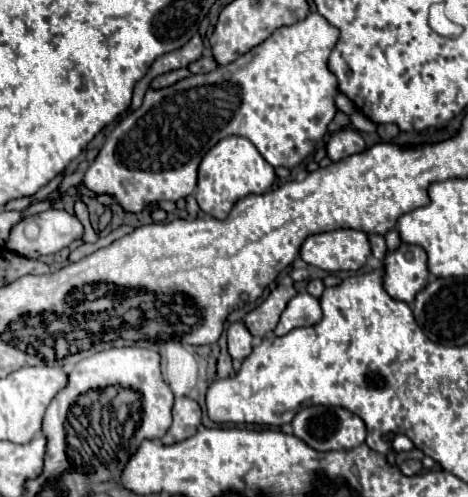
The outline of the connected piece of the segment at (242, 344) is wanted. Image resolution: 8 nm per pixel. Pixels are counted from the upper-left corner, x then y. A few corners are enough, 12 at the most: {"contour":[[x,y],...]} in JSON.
{"contour":[[242,321],[228,327],[228,353],[244,359],[252,335]]}

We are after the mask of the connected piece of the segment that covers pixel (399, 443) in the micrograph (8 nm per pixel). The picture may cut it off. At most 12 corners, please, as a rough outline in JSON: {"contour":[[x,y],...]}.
{"contour":[[396,435],[390,443],[394,453],[412,451],[414,445],[406,435]]}

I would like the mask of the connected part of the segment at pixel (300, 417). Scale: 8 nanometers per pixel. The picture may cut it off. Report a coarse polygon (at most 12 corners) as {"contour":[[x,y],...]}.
{"contour":[[306,407],[296,437],[316,451],[350,451],[364,421],[342,407]]}

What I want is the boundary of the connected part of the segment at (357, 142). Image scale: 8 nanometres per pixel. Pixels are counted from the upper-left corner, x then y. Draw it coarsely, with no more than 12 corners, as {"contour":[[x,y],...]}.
{"contour":[[356,129],[330,137],[326,155],[338,163],[366,149]]}

